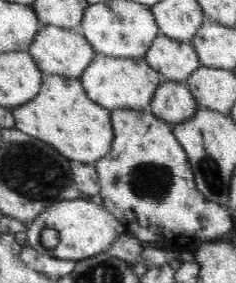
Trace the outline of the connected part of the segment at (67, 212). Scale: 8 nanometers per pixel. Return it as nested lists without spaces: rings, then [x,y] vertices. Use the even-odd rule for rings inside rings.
[[[79,197],[48,205],[32,222],[28,223],[26,234],[27,243],[37,251],[55,256],[60,260],[79,261],[107,251],[120,231],[119,221],[103,204],[97,205],[87,197]],[[43,229],[58,231],[60,239],[56,248],[49,250],[41,244],[41,231]]]

